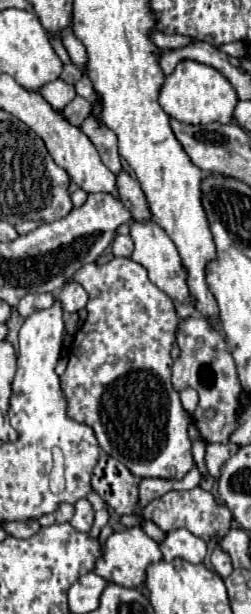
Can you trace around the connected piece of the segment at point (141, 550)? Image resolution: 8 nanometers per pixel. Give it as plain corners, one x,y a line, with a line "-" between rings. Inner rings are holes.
135,526
135,528
127,528
123,532
115,532
107,538
107,542
103,546
103,556
97,560
95,572
113,584
137,588
145,582
147,566
153,562
159,562
161,558
163,558
163,554
159,550
159,544
155,540
151,540
139,526

